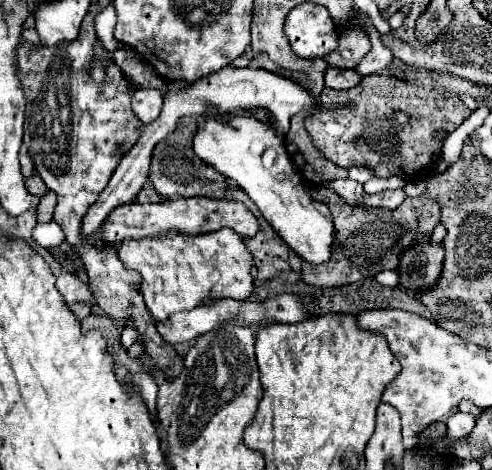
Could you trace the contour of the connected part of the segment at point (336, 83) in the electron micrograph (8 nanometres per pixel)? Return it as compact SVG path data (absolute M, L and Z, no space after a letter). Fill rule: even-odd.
M327 68L323 78L325 78L325 86L335 90L353 88L361 80L361 76L357 76L353 70L341 70L341 68Z

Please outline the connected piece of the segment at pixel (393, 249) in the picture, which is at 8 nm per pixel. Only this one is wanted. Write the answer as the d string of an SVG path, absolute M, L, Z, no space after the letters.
M313 188L311 196L315 196L315 200L319 200L319 202L327 204L327 208L331 210L331 216L333 216L333 224L335 224L335 244L331 244L331 260L325 264L307 264L305 260L301 260L303 282L309 286L317 286L317 288L345 286L345 284L353 284L353 282L359 282L365 278L373 278L383 270L397 270L399 256L407 248L413 248L413 244L419 244L419 240L429 240L435 226L441 222L439 204L435 200L429 200L425 194L421 194L417 198L407 196L405 202L395 210L371 208L371 206L351 206L339 194L335 194L331 188Z

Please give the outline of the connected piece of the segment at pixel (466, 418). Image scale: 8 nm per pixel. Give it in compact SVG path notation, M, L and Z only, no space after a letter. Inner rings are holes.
M455 412L447 418L447 428L449 428L449 438L457 440L463 434L471 432L475 426L475 416L473 414L463 414L463 412Z

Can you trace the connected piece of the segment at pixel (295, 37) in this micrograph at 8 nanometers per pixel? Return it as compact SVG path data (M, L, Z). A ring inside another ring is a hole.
M299 4L285 18L291 50L301 58L319 58L337 48L339 34L329 10L319 4Z

